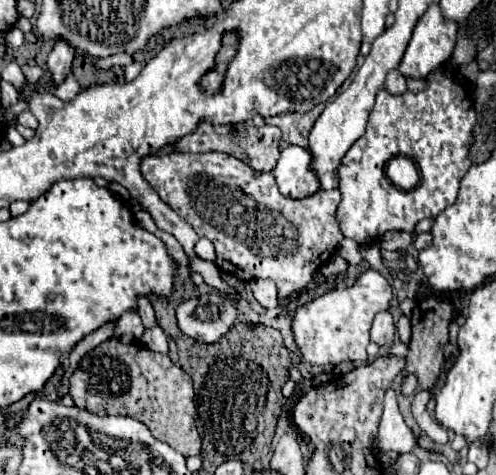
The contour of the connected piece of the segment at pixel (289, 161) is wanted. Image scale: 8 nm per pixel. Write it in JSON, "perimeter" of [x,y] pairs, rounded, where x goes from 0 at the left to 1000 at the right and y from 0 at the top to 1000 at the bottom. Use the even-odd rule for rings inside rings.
{"perimeter":[[[579,307],[567,316],[567,333],[550,354],[550,371],[558,379],[563,404],[579,417],[615,417],[643,400],[639,375],[623,354],[627,324],[615,312]]]}

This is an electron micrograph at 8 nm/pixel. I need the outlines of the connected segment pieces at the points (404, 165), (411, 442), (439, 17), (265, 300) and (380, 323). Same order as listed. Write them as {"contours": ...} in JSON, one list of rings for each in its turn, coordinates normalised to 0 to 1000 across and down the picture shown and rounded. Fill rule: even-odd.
{"contours":[[[[800,328],[784,341],[780,371],[788,375],[792,387],[800,387],[813,400],[829,400],[845,383],[845,366],[841,366],[837,345],[817,328]]],[[[784,817],[776,825],[776,863],[764,893],[764,947],[796,947],[800,956],[813,956],[837,939],[837,918],[829,901],[813,888],[813,876],[800,859],[796,825]]],[[[873,4],[861,25],[845,38],[841,55],[833,59],[833,76],[825,84],[821,109],[804,135],[804,147],[813,160],[829,164],[857,164],[873,143],[901,131],[901,122],[913,114],[917,88],[921,88],[921,59],[925,51],[917,42],[901,42],[885,17],[885,4]]],[[[506,589],[502,602],[506,602],[510,623],[518,627],[518,636],[530,648],[546,653],[546,648],[563,644],[563,627],[558,627],[563,611],[558,611],[558,598],[550,589]]],[[[764,657],[748,686],[748,716],[764,728],[788,724],[796,712],[796,674],[784,657]]]]}

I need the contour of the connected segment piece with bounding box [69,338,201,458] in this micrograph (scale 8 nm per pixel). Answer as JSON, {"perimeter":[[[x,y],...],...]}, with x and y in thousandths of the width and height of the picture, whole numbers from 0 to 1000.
{"perimeter":[[[224,712],[167,754],[159,779],[143,792],[139,829],[143,829],[155,859],[167,859],[183,872],[196,872],[196,876],[264,876],[264,880],[288,888],[317,926],[341,935],[349,947],[357,947],[373,964],[405,956],[405,918],[393,901],[389,804],[357,766],[345,762],[341,745],[317,745],[317,741],[292,733],[288,724],[276,724],[276,720],[256,728],[256,724],[244,724],[244,720]]]}

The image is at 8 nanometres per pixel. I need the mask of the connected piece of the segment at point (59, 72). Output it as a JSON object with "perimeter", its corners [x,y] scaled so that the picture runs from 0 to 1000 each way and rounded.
{"perimeter":[[[119,84],[95,122],[95,152],[103,156],[103,177],[115,181],[143,152],[143,135],[151,122],[151,101],[131,84]]]}

